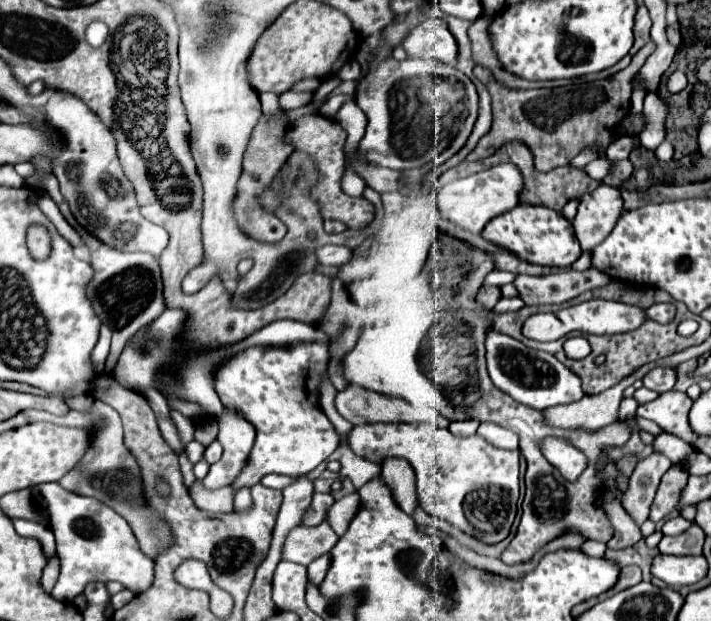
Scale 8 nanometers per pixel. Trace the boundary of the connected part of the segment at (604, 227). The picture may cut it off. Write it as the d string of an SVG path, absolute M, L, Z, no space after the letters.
M605 183L581 197L577 215L573 219L573 229L583 253L591 251L607 237L623 213L621 207L623 201L619 189Z

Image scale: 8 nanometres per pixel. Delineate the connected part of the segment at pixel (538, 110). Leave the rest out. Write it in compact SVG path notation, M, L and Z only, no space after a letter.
M649 41L645 47L633 55L633 61L619 73L603 81L555 87L555 89L529 89L529 91L509 91L495 83L491 73L483 67L475 67L473 75L485 83L489 79L487 89L491 93L493 105L493 125L487 135L483 135L477 147L465 157L465 161L479 161L491 157L501 145L507 141L519 139L529 145L535 155L537 171L551 171L555 167L567 165L575 155L579 155L585 147L597 145L599 153L605 153L613 141L611 129L629 113L631 99L631 77L643 67L645 59L655 51L655 41Z

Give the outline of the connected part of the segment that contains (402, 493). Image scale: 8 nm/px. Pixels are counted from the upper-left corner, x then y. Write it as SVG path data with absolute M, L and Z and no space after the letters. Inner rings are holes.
M385 457L381 463L381 475L393 491L395 503L409 515L417 507L415 495L415 471L405 459L399 457Z

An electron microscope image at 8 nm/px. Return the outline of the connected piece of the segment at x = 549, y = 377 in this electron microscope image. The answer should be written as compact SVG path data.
M495 327L487 329L485 347L487 347L487 369L495 387L511 395L515 401L541 411L583 397L579 377L571 369L567 369L555 355L521 345L521 341L499 333Z

